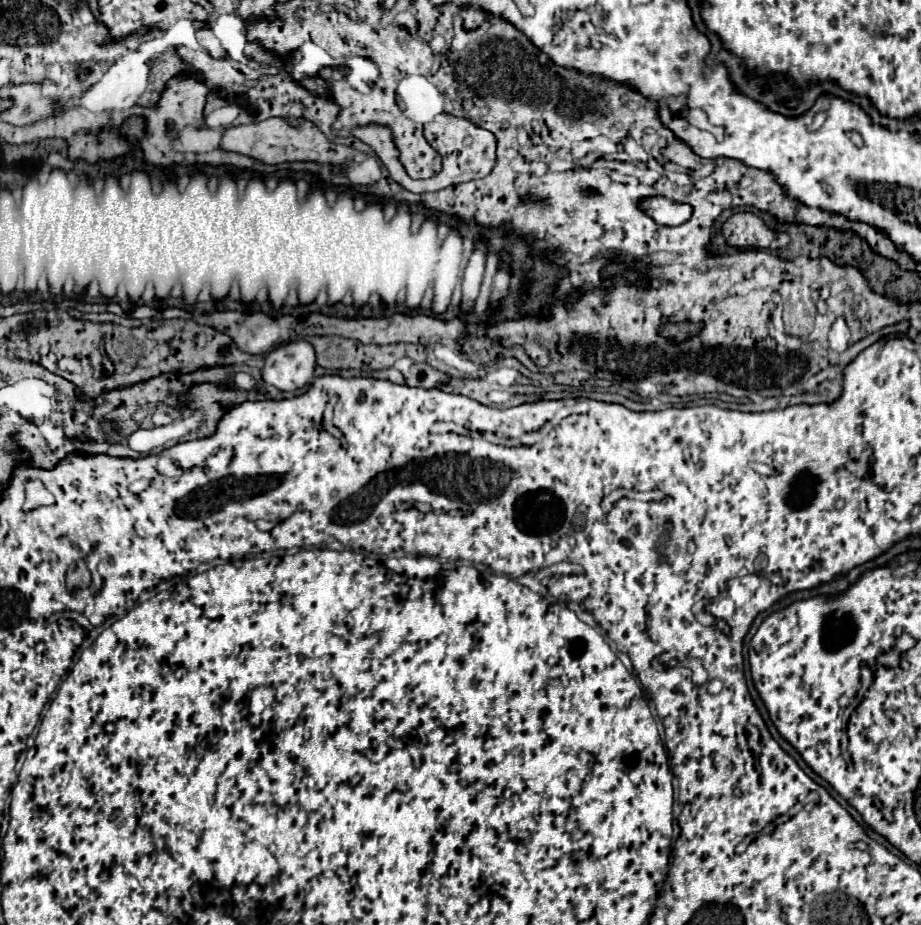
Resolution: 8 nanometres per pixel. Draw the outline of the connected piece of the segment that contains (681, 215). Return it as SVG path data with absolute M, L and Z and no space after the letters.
M665 196L639 198L639 208L661 226L681 226L693 216L693 206L669 200Z

